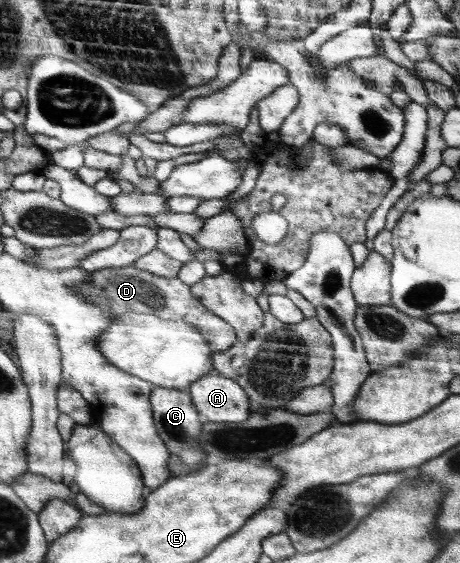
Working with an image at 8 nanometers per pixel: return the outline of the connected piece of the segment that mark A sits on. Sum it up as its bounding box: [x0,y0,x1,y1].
[190,370,253,423]

